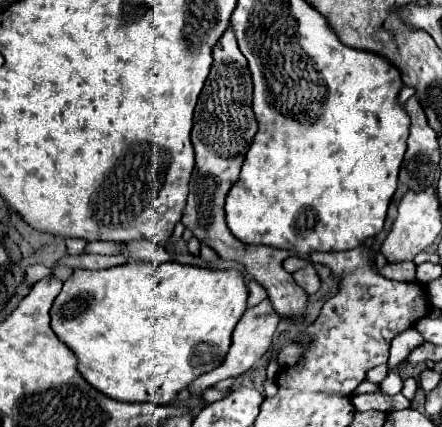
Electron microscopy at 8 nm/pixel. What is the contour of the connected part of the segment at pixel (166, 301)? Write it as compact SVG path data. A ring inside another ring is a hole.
M129 262L129 264L113 266L107 270L73 270L71 278L67 282L63 282L63 290L55 298L55 304L51 308L51 328L79 358L79 372L85 376L85 380L89 380L91 386L97 388L99 392L105 392L105 396L123 400L123 402L169 404L175 394L185 390L201 374L207 374L213 368L219 368L223 364L223 360L231 348L233 328L235 328L237 320L241 318L241 314L247 310L247 298L249 298L249 290L247 290L245 278L239 270L211 270L211 268L179 264L179 262L163 262L163 264Z

